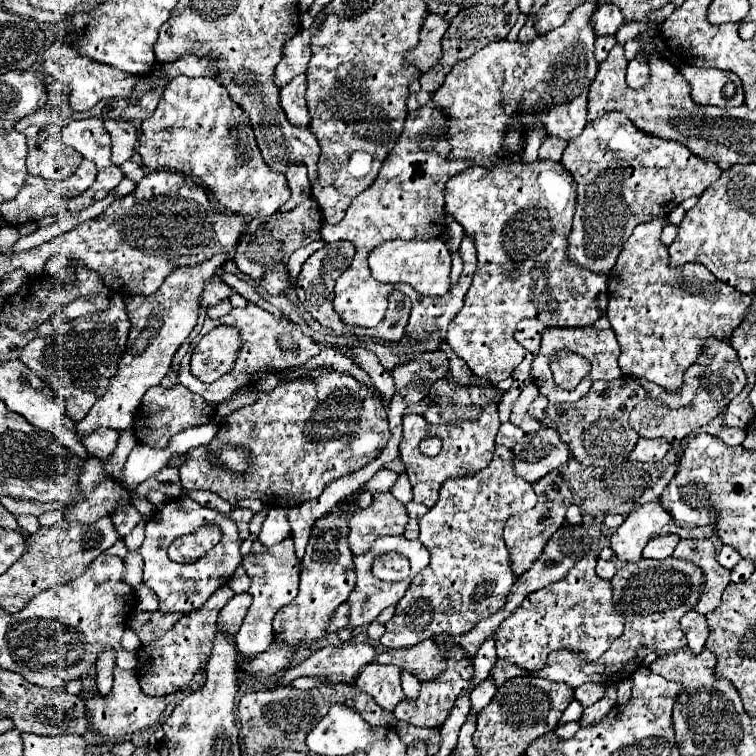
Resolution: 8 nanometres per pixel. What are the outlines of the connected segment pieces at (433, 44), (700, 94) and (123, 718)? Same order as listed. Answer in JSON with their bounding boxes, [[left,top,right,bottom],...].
[[408,14,450,72],[680,66,744,108],[88,668,166,738]]

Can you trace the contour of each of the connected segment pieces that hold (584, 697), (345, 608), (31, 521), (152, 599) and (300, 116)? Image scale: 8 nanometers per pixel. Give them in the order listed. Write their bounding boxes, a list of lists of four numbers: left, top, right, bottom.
[[574,684,608,706],[328,603,349,632],[16,516,40,534],[136,586,158,610],[280,76,308,126]]

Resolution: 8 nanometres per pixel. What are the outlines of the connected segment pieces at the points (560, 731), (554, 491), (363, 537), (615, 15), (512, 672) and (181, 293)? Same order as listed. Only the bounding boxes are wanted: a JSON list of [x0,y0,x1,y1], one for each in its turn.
[[554,722,578,738],[504,476,574,576],[332,468,408,554],[592,6,624,36],[490,662,528,686],[76,256,226,440]]

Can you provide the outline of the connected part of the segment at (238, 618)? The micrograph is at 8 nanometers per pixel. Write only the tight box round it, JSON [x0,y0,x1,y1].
[218,594,250,636]

